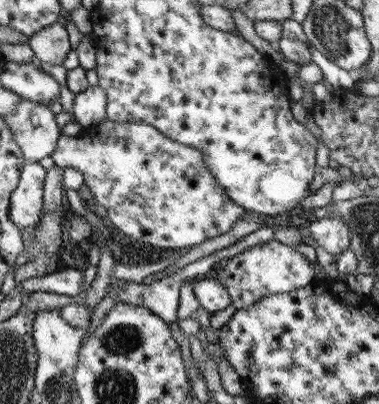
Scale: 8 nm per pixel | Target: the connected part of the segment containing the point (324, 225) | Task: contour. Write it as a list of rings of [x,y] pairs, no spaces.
[[[334,217],[318,219],[310,223],[307,230],[310,238],[316,241],[326,252],[335,257],[338,257],[350,245],[348,227],[338,217],[336,219]]]

